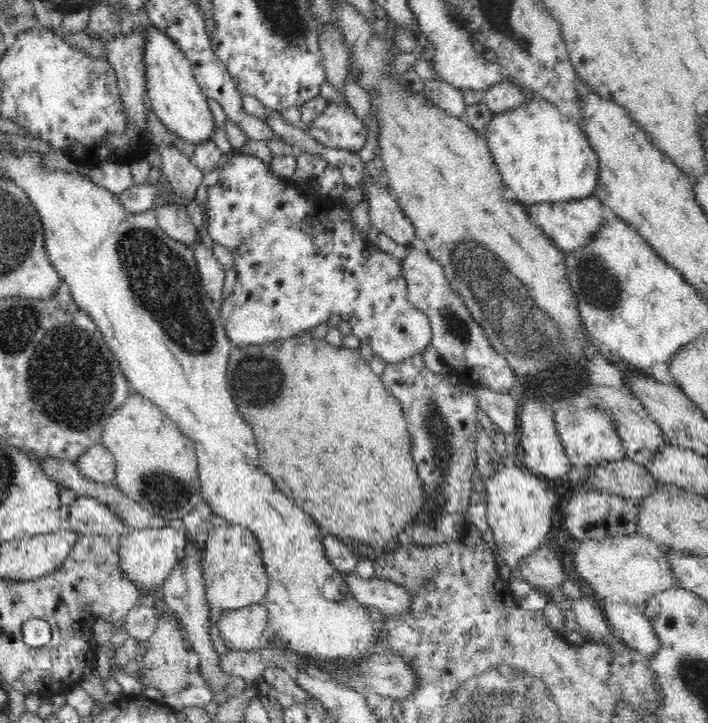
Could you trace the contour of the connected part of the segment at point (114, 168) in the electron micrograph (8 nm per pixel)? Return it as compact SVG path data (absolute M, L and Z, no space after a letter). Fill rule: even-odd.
M100 161L88 166L88 176L99 187L120 195L133 185L130 165L120 161Z

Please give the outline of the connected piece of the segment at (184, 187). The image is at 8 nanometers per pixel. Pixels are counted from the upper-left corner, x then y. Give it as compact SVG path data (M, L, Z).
M161 145L156 149L162 156L161 172L170 182L172 192L182 198L185 205L190 204L205 174L178 147Z

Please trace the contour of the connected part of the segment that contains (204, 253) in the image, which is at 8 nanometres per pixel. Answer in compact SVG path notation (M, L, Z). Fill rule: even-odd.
M201 242L193 248L197 260L197 268L201 277L204 291L215 302L222 301L223 287L225 284L225 270L214 256Z

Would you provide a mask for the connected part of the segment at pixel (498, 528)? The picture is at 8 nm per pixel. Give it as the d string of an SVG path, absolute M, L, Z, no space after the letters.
M507 466L498 469L484 482L486 488L487 521L493 531L495 544L505 564L517 570L522 559L538 549L540 542L546 542L552 528L552 514L555 515L558 495L556 487L532 474L526 466Z

